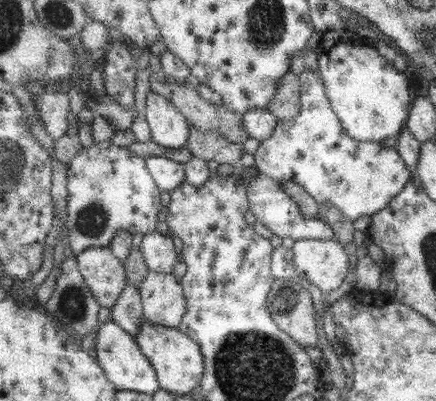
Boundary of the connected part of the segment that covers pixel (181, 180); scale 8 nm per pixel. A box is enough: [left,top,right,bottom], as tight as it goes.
[146,155,186,193]

